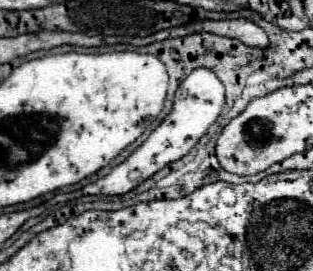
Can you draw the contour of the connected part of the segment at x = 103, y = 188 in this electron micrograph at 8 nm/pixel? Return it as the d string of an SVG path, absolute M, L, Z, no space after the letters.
M195 69L191 71L189 77L183 79L183 83L177 87L175 99L173 99L173 109L171 113L161 121L159 127L155 127L151 131L151 135L147 137L147 141L133 151L123 163L115 165L109 175L85 185L83 189L75 191L75 193L65 193L61 199L69 201L75 197L83 197L83 195L105 195L105 196L121 196L127 191L131 191L133 187L137 187L137 181L145 181L151 175L155 175L159 169L163 169L167 163L173 163L181 157L185 157L191 147L207 133L207 129L217 121L219 113L223 111L223 83L217 79L217 75L213 75L213 71L209 69Z

